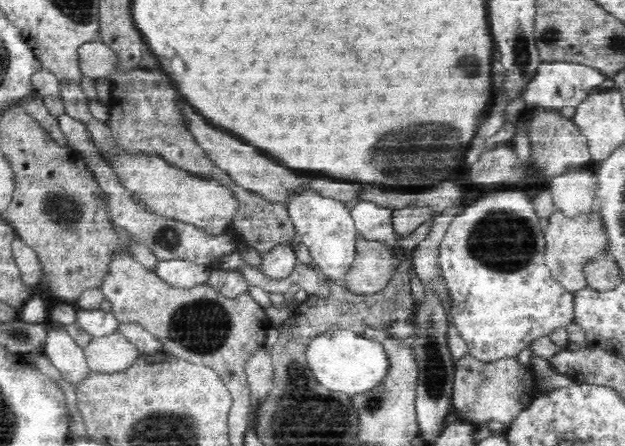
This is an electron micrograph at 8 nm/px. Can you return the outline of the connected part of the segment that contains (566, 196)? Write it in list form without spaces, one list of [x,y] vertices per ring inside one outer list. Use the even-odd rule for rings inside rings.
[[[586,167],[573,168],[549,180],[555,211],[563,216],[589,214],[593,211],[593,199],[597,176]]]

